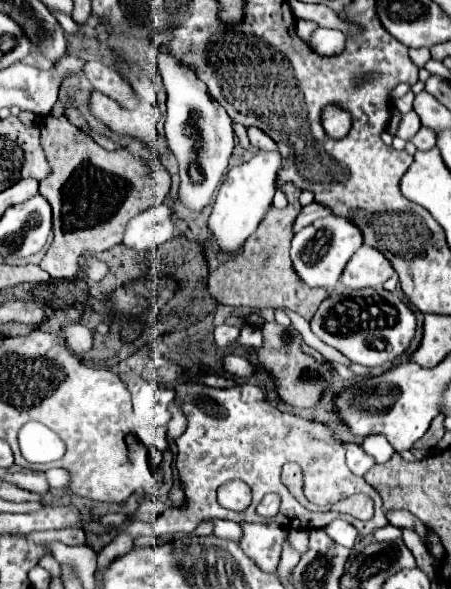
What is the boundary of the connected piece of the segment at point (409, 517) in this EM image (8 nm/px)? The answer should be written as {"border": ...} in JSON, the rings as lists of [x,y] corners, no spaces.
{"border":[[[385,510],[385,516],[387,516],[389,524],[393,524],[393,526],[397,526],[397,528],[413,528],[413,530],[417,530],[421,536],[425,536],[425,528],[423,528],[423,524],[421,524],[411,512]]]}

